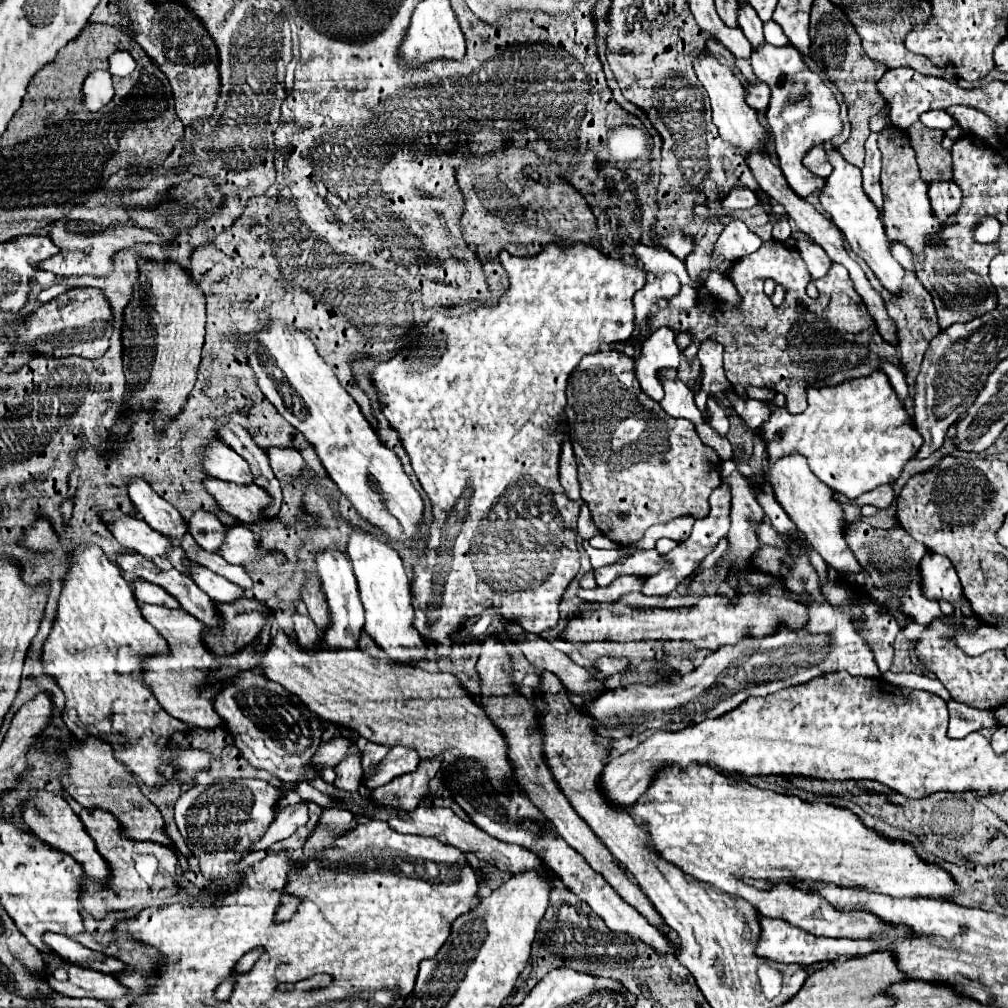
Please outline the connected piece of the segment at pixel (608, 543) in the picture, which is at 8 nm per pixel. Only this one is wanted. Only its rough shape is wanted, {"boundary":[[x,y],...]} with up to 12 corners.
{"boundary":[[602,533],[589,540],[597,549],[616,549],[619,545]]}

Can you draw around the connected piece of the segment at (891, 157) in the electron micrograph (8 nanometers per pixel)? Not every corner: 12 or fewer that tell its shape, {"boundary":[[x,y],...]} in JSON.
{"boundary":[[883,133],[887,237],[919,261],[937,243],[927,183],[905,133]]}

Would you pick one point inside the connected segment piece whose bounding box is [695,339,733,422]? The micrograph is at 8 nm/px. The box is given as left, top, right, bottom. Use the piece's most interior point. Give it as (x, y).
(710, 353)

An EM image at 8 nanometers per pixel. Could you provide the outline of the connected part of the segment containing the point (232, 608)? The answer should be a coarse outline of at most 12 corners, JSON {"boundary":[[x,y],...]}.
{"boundary":[[239,599],[217,607],[225,619],[207,633],[217,657],[255,641],[273,615],[267,603]]}

